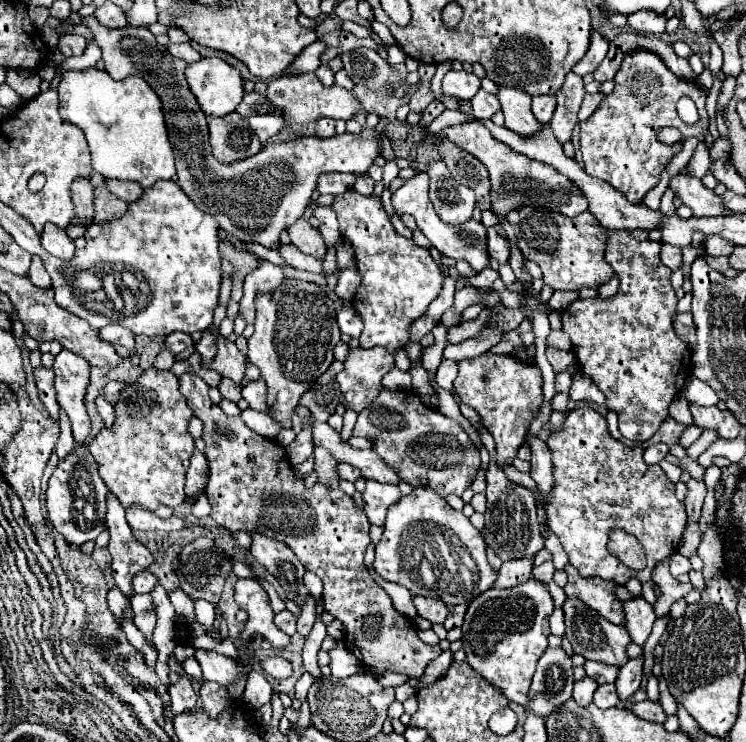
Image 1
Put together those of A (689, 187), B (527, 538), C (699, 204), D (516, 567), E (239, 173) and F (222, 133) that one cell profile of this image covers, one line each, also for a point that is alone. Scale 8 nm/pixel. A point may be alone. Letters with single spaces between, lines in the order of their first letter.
A C
B
D
E
F

